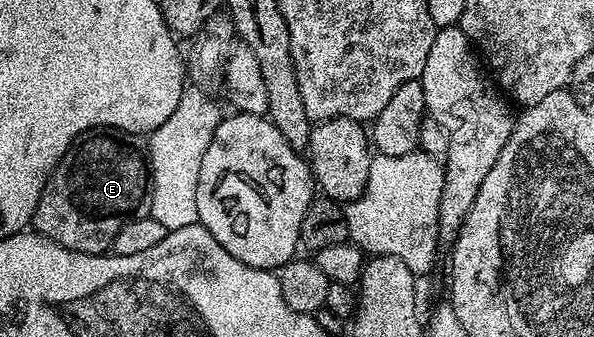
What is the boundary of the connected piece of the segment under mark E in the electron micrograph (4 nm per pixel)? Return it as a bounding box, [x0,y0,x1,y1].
[33,127,154,254]

